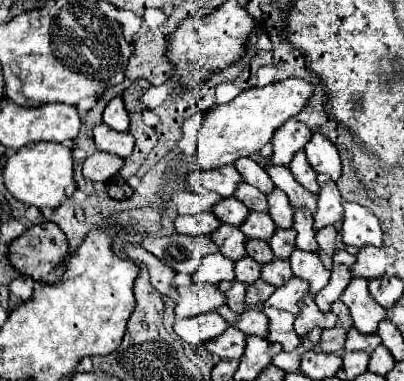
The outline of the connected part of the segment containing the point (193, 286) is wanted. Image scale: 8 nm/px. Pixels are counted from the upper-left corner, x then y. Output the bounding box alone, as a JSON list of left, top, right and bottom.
[174,283,226,319]

